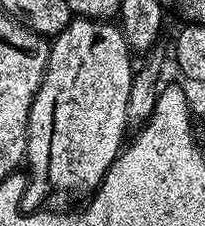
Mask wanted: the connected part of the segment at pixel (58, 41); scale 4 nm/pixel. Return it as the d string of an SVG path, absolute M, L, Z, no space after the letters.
M76 16L67 24L65 31L50 42L47 70L43 72L43 82L29 111L25 165L31 168L31 173L27 177L27 190L23 192L24 210L38 210L46 202L43 200L50 189L59 193L87 195L103 181L111 162L121 152L120 146L125 141L123 132L129 129L126 106L133 76L131 56L133 50L123 37L122 28L107 19Z

